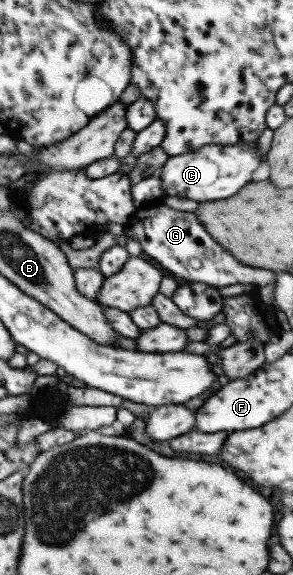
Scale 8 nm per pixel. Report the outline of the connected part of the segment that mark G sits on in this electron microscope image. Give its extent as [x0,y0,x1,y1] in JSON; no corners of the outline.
[122,204,275,288]

